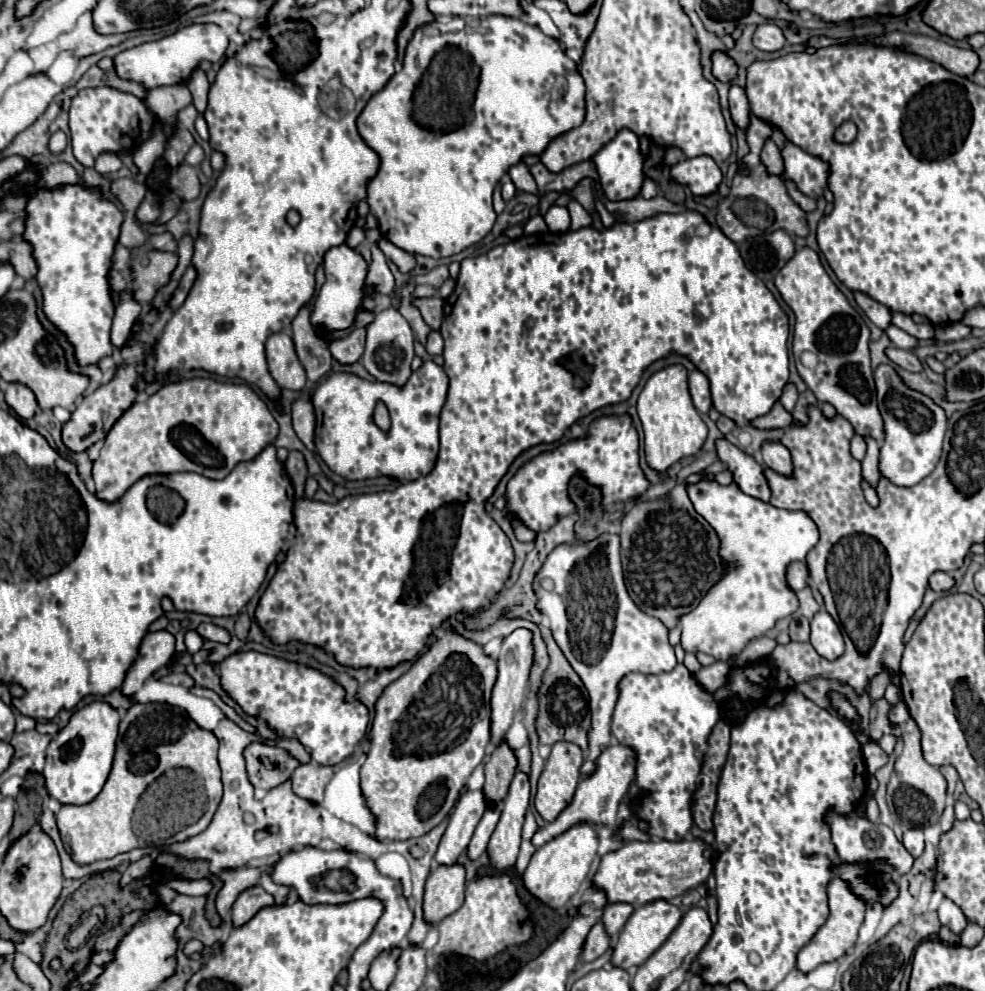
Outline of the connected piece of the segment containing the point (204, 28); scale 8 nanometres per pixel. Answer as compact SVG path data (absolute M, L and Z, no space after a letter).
M192 24L158 42L148 42L148 44L136 46L132 50L120 52L114 58L114 64L116 64L116 74L120 78L140 82L146 88L156 88L156 86L164 86L164 84L184 84L190 78L192 70L200 64L200 60L218 62L224 56L226 48L228 48L228 36L220 26Z

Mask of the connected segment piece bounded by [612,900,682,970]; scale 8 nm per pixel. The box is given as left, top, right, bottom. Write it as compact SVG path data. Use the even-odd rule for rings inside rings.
M654 900L654 902L640 906L638 910L634 910L634 914L630 916L630 920L626 922L626 926L620 932L618 944L614 948L612 964L618 968L624 968L624 970L628 970L630 966L644 964L666 942L666 938L678 926L680 918L682 918L682 910L674 904L670 904L668 900Z

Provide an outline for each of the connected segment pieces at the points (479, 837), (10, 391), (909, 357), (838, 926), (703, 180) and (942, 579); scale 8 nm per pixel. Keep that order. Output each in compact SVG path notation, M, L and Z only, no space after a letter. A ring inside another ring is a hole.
M490 804L486 808L480 824L476 826L476 832L474 832L472 840L470 840L470 844L468 844L468 856L470 858L478 858L484 852L484 848L488 846L488 840L490 840L490 836L494 832L498 820L500 820L500 808L496 804Z
M10 382L8 384L8 388L4 392L4 400L22 418L32 418L36 408L38 408L34 392L20 382Z
M890 346L890 348L886 350L886 354L888 354L888 358L890 358L894 364L902 366L902 368L908 370L908 372L922 372L922 370L924 370L922 360L920 360L916 354L912 354L910 350L900 350L900 348Z
M832 878L828 884L828 906L830 906L830 916L826 920L826 924L814 934L814 938L798 952L798 962L796 968L804 974L812 972L814 968L818 968L824 962L834 962L836 958L844 956L850 948L854 948L856 938L858 938L858 930L864 922L866 906L860 898L856 898L846 882L842 882L840 878Z
M710 156L686 158L674 166L670 166L670 178L678 184L684 184L696 196L706 196L718 190L722 180L722 172Z
M934 572L930 576L930 588L934 592L944 592L944 590L950 590L952 586L954 586L954 580L946 572Z

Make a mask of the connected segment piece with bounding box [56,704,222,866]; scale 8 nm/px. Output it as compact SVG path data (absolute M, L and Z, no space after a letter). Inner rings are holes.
M134 704L120 722L114 766L98 798L86 806L62 806L62 810L56 814L62 842L72 860L80 866L86 866L98 860L114 858L134 848L184 842L186 838L192 838L206 830L206 826L210 824L210 820L204 818L204 814L210 812L208 800L218 804L222 798L216 752L216 736L208 730L198 728L184 710L174 710L166 704ZM166 770L182 770L178 790L174 786L172 794L172 818L164 820L164 842L142 842L142 834L146 830L142 830L134 820L134 808L150 782L160 778Z

